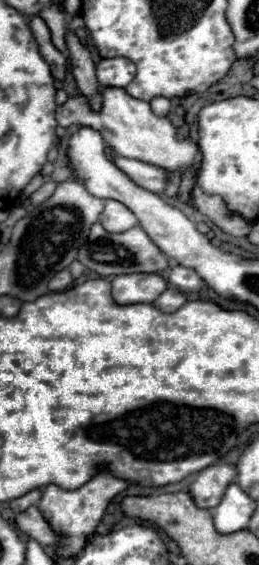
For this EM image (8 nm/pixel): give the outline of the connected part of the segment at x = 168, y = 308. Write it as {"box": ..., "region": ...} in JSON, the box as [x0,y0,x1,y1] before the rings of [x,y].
{"box":[153,286,187,312],"region":[[[169,286],[169,288],[153,302],[153,306],[159,308],[161,312],[175,312],[175,310],[179,310],[185,302],[187,302],[185,294],[183,294],[181,290]]]}

